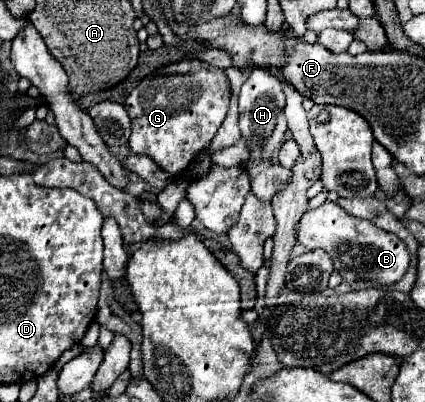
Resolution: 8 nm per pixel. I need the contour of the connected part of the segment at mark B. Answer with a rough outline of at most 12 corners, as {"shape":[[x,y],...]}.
{"shape":[[335,202],[309,208],[297,240],[349,282],[393,284],[409,266],[395,234]]}

